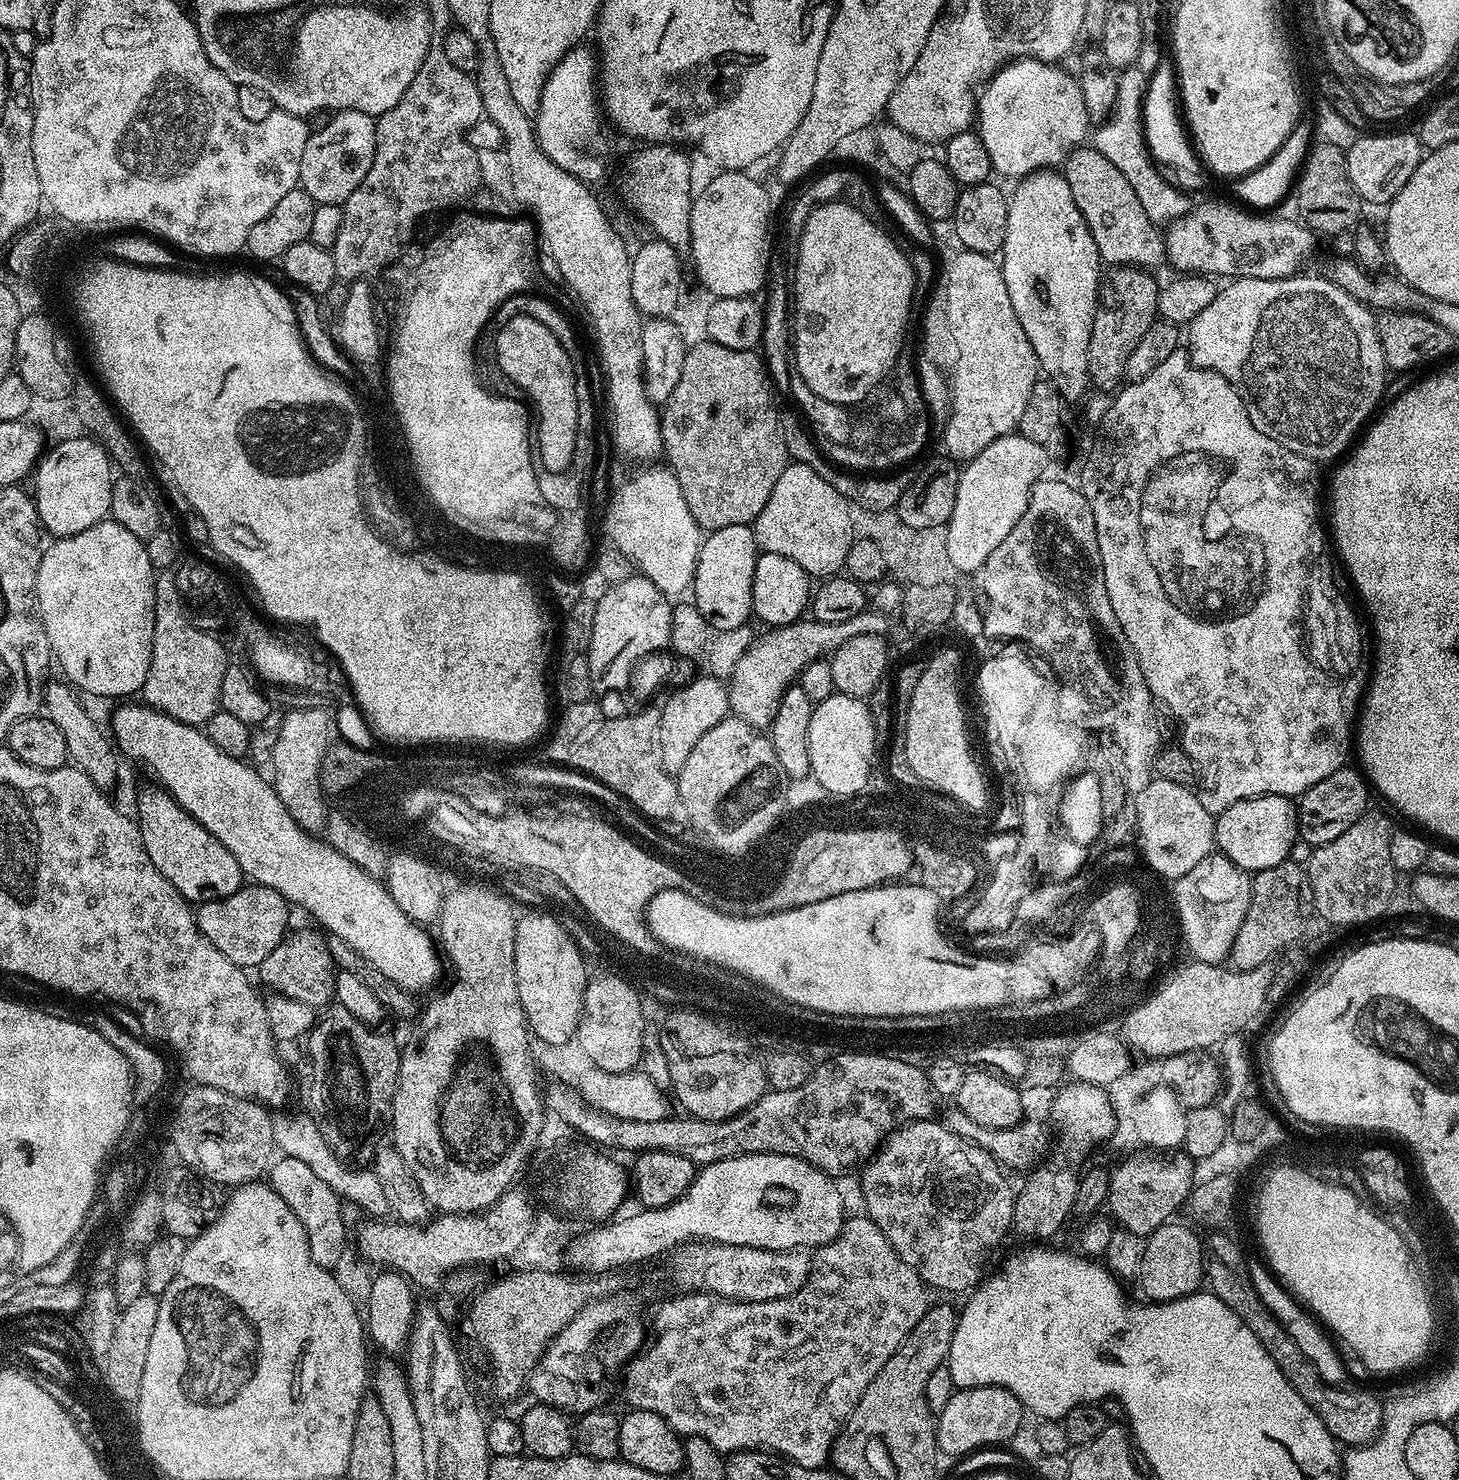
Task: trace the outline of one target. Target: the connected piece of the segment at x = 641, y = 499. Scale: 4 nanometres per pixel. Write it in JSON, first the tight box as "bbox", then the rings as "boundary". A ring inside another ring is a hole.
{"bbox":[606,464,702,598],"boundary":[[[650,464],[642,466],[642,468],[630,475],[624,482],[620,483],[618,488],[613,492],[612,498],[608,504],[608,510],[606,512],[606,532],[609,538],[612,540],[611,545],[620,552],[626,554],[633,562],[633,565],[641,572],[641,575],[647,577],[648,580],[654,582],[656,586],[669,598],[678,598],[682,592],[687,593],[692,585],[693,574],[696,572],[697,566],[697,554],[700,553],[700,546],[702,543],[702,529],[697,526],[697,522],[694,520],[694,516],[690,512],[690,508],[686,505],[686,498],[682,495],[682,488],[678,484],[678,480],[673,475],[671,469],[661,466],[656,468],[657,465]]]}

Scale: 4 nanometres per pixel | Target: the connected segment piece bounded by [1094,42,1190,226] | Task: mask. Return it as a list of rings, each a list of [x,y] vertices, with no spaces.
[[[1145,42],[1138,50],[1134,62],[1119,69],[1116,100],[1107,119],[1097,127],[1101,128],[1097,132],[1095,129],[1094,147],[1130,182],[1142,208],[1153,223],[1157,226],[1167,226],[1178,217],[1185,216],[1190,210],[1190,203],[1188,204],[1189,197],[1154,163],[1152,155],[1148,152],[1148,144],[1144,141],[1144,95],[1162,55],[1162,49],[1152,43],[1154,42]]]

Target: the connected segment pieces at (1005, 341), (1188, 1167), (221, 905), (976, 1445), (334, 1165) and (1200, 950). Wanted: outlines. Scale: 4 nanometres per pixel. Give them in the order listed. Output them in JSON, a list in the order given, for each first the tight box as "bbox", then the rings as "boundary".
[{"bbox":[924,250,1038,462],"boundary":[[[967,250],[958,252],[942,268],[931,293],[932,301],[924,316],[924,344],[929,358],[948,375],[948,384],[952,387],[952,409],[944,424],[943,451],[957,462],[967,462],[982,454],[990,442],[1017,431],[1022,410],[1026,410],[1026,402],[1030,402],[1030,390],[1034,390],[1038,379],[1038,365],[1034,346],[1030,346],[1030,338],[1026,338],[1026,330],[1022,330],[1014,306],[1010,306],[1010,290],[1006,290],[999,263],[991,255]]]},{"bbox":[1106,1150,1194,1238],"boundary":[[[1140,1150],[1124,1157],[1125,1160],[1110,1172],[1106,1212],[1108,1210],[1107,1215],[1119,1227],[1130,1234],[1146,1238],[1154,1230],[1169,1223],[1179,1208],[1181,1211],[1185,1207],[1194,1187],[1194,1161],[1187,1154],[1157,1154],[1152,1150]]]},{"bbox":[194,882,290,970],"boundary":[[[248,882],[224,900],[203,901],[195,909],[194,915],[198,930],[210,943],[218,946],[218,950],[222,950],[222,954],[226,954],[226,958],[230,958],[230,962],[234,962],[245,970],[256,970],[259,969],[261,962],[266,958],[270,958],[274,946],[278,946],[289,931],[288,911],[290,911],[290,905],[288,901],[282,898],[282,894],[278,894],[261,884]]]},{"bbox":[935,1384,1026,1458],"boundary":[[[991,1384],[981,1388],[961,1388],[953,1391],[950,1402],[935,1417],[936,1447],[941,1453],[963,1458],[977,1450],[1004,1446],[1020,1431],[1026,1410],[1010,1394],[1010,1390]]]},{"bbox":[272,1112,391,1218],"boundary":[[[298,1112],[296,1116],[279,1116],[273,1121],[272,1129],[277,1149],[285,1156],[298,1159],[313,1171],[326,1185],[334,1190],[336,1196],[343,1201],[362,1209],[368,1210],[374,1218],[384,1218],[391,1213],[390,1200],[382,1182],[378,1181],[376,1173],[362,1166],[353,1166],[337,1158],[326,1140],[322,1138],[317,1124],[307,1116],[307,1113]]]},{"bbox":[1174,854,1252,964],"boundary":[[[1217,854],[1202,858],[1190,874],[1181,876],[1175,881],[1176,897],[1174,904],[1180,908],[1183,916],[1185,935],[1182,937],[1182,944],[1192,951],[1191,959],[1202,964],[1220,964],[1229,959],[1234,938],[1238,934],[1238,926],[1242,926],[1242,918],[1246,918],[1246,910],[1250,910],[1250,894],[1252,893],[1252,876],[1242,871],[1236,864],[1228,864],[1221,860]]]}]

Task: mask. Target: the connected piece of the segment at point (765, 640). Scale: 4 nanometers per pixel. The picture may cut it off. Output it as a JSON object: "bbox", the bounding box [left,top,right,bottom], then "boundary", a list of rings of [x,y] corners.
{"bbox":[727,608,888,729],"boundary":[[[865,608],[845,622],[820,623],[811,618],[802,618],[767,631],[768,634],[753,641],[732,672],[727,683],[729,711],[752,728],[767,729],[772,724],[782,694],[791,685],[791,677],[797,677],[810,662],[835,652],[843,642],[860,634],[887,635],[888,620],[887,613]]]}

